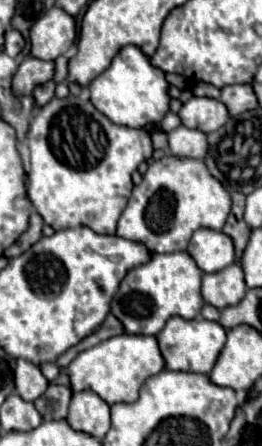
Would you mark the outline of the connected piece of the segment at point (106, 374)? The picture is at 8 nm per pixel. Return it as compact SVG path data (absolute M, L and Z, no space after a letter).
M120 334L120 336L108 338L100 344L96 344L94 348L80 352L68 364L68 370L70 370L72 390L76 390L76 392L92 390L108 404L134 402L138 398L138 390L140 390L142 382L164 370L164 356L160 354L156 336Z

